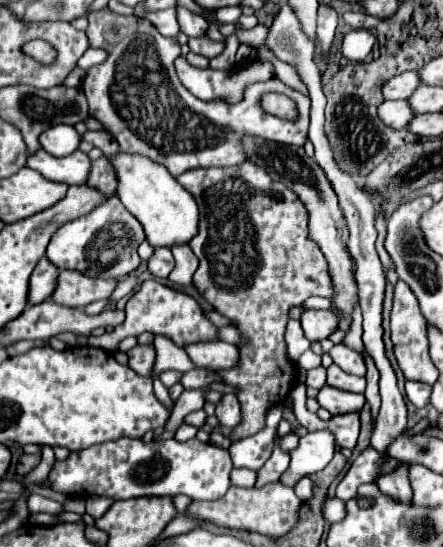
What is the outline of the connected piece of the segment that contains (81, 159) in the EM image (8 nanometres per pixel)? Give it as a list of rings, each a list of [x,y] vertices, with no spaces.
[[[39,149],[35,153],[27,153],[27,167],[35,169],[49,181],[81,185],[89,175],[89,157],[81,151],[73,151],[73,155],[67,157],[53,157]]]

